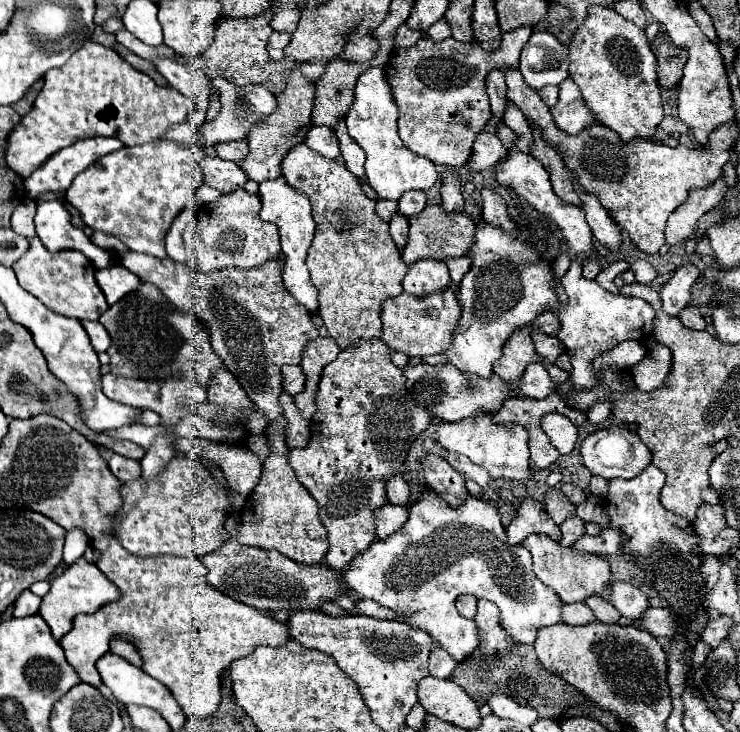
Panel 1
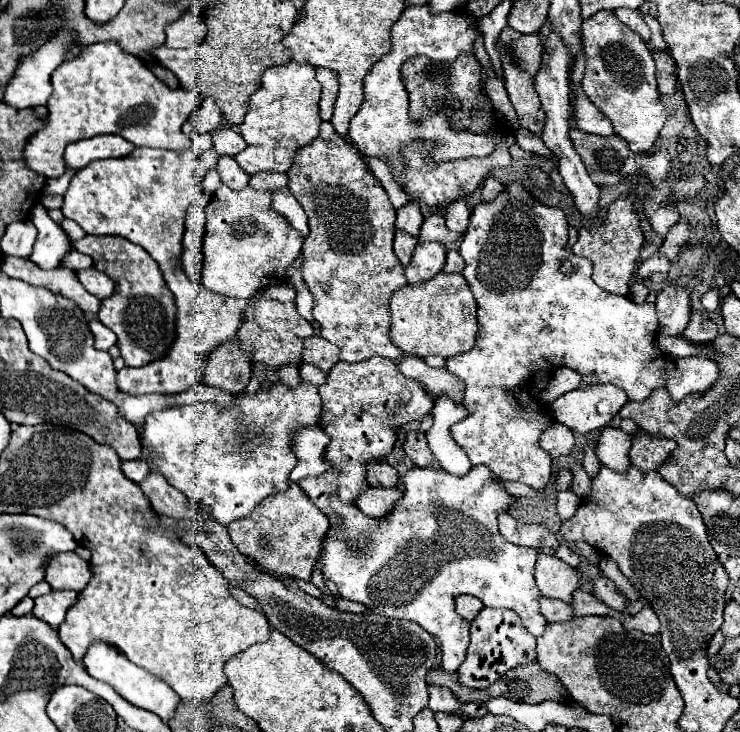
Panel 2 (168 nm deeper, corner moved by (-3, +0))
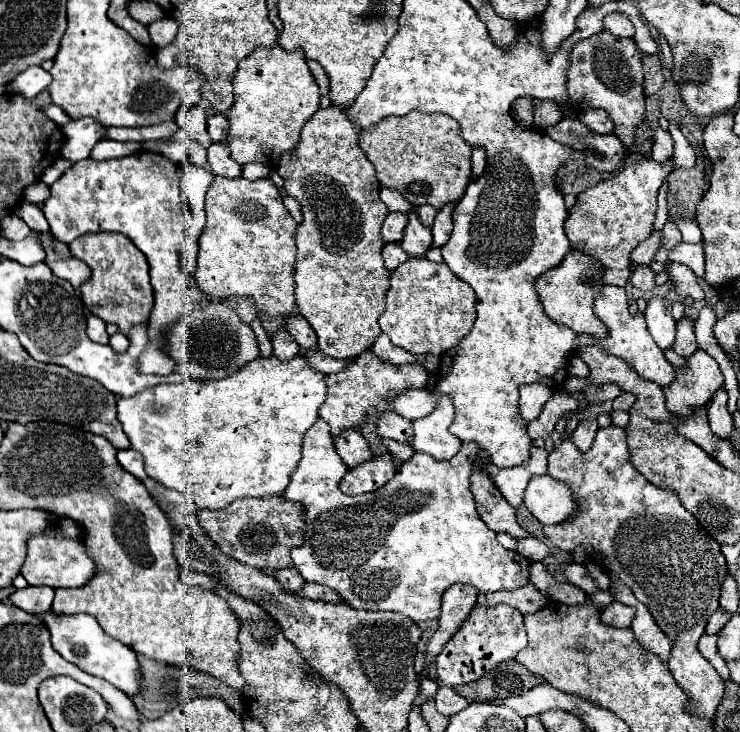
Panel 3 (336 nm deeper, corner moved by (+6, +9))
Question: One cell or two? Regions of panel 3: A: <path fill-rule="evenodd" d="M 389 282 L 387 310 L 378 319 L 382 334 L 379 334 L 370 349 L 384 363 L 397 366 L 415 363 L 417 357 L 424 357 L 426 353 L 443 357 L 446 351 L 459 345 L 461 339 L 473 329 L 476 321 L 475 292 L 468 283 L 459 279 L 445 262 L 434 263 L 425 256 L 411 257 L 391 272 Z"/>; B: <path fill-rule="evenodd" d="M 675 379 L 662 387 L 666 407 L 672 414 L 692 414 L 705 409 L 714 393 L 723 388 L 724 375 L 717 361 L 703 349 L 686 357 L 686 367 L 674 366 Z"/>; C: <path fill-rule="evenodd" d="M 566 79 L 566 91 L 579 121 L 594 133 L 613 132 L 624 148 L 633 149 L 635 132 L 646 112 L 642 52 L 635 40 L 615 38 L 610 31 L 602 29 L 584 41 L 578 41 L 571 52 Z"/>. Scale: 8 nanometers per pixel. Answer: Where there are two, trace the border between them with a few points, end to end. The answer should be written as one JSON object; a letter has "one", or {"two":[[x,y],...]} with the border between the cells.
{"A":{"two":[[382,333],[394,344],[416,357]]},"B":"one","C":{"two":[[576,113],[587,108],[600,107],[609,115],[610,121],[613,124],[613,131]]}}

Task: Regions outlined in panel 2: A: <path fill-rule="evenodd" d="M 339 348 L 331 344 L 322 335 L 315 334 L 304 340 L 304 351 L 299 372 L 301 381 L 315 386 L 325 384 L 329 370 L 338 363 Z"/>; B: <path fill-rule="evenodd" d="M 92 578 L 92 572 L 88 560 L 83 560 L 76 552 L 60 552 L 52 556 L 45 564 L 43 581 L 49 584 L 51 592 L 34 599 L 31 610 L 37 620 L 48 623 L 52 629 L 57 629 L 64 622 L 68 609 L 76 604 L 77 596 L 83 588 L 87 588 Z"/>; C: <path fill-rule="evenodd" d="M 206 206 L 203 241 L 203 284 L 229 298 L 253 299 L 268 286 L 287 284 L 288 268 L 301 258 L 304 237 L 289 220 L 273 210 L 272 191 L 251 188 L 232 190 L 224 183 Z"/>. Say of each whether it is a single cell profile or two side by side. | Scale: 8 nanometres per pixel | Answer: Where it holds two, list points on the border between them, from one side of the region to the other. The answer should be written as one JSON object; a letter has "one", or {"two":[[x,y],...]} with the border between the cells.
{"A":{"two":[[302,362],[314,363],[327,373]]},"B":{"two":[[51,591],[72,590],[79,592]]},"C":"one"}

